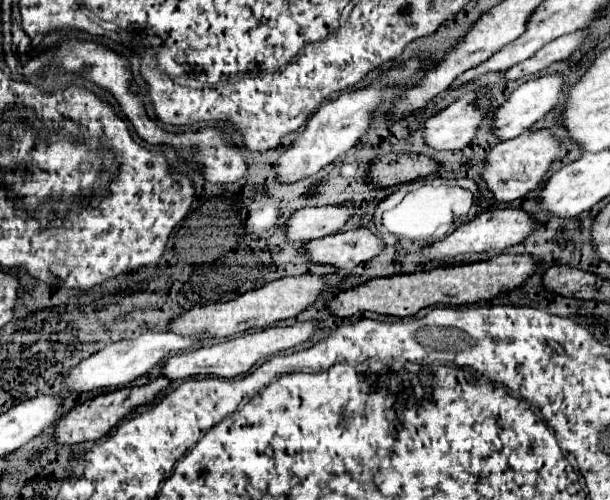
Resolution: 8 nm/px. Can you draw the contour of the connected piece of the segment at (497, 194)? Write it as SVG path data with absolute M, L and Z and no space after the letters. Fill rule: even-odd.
M527 131L515 139L497 143L487 153L483 167L479 169L479 179L485 181L485 187L493 193L495 201L509 203L515 199L523 199L543 183L543 175L559 155L561 147L555 137L551 137L547 131Z

